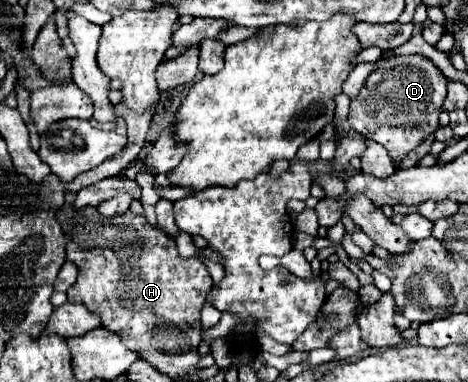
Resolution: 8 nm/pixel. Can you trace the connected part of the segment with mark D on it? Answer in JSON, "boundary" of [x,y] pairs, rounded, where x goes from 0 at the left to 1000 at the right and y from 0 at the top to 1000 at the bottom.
{"boundary":[[[878,141],[814,157],[810,178],[784,204],[767,251],[750,267],[746,325],[788,366],[814,372],[840,414],[840,429],[848,429],[934,340],[955,220],[959,209],[951,209],[947,188],[912,147]]]}

